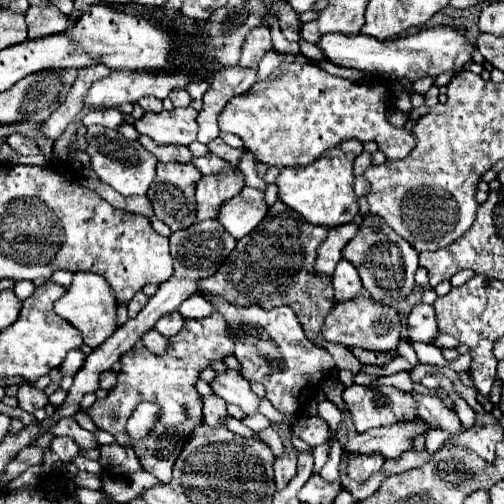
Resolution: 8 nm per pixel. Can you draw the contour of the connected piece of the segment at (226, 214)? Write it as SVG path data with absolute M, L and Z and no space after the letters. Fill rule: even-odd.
M243 187L239 195L223 203L219 211L219 221L235 239L241 239L249 235L265 215L267 215L265 193L253 187Z

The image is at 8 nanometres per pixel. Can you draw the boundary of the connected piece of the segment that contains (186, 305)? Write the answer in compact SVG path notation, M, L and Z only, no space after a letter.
M195 293L187 301L183 301L183 305L179 307L179 313L185 319L201 319L215 313L215 305L209 299L205 299L201 293Z

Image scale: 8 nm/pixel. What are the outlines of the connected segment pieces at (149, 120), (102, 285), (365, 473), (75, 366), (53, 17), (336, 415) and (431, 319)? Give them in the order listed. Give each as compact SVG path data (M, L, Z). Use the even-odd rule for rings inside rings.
M193 107L145 113L133 125L159 145L191 145L197 139L197 111Z
M89 271L73 275L71 287L53 305L53 309L55 309L57 315L67 319L71 325L75 325L81 331L83 343L89 345L91 349L95 349L105 339L109 339L117 329L117 299L115 299L115 293L111 291L111 285L101 275L95 275L95 273L89 273Z
M357 455L349 461L347 465L347 473L353 481L357 483L365 483L371 475L379 473L379 469L383 467L383 457L381 455Z
M75 349L75 351L69 351L69 355L67 355L67 359L61 363L61 373L63 375L75 375L75 371L79 371L79 367L83 365L83 359L85 359L85 355L83 355L83 351L81 349Z
M31 5L27 11L29 39L61 33L69 27L69 17L51 5Z
M327 399L319 401L319 415L323 415L323 419L329 423L331 431L337 431L337 425L341 421L341 413L331 401L327 401Z
M419 301L411 313L407 315L407 333L411 341L423 341L431 343L437 335L437 323L435 323L435 307L429 303Z

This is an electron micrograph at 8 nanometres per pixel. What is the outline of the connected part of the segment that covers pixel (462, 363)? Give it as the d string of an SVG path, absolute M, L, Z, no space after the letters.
M469 353L460 355L455 360L449 362L449 367L457 373L468 371L470 366L471 356Z

